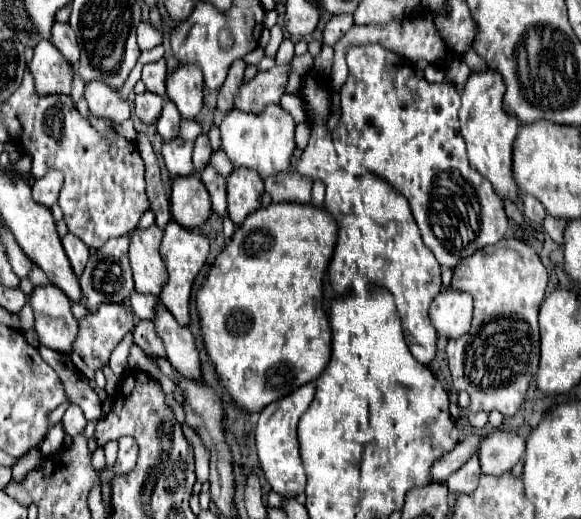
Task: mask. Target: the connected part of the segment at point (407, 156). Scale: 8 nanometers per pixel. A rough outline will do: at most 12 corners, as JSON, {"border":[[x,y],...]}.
{"border":[[349,46],[339,166],[409,200],[453,270],[509,220],[469,166],[457,88]]}

